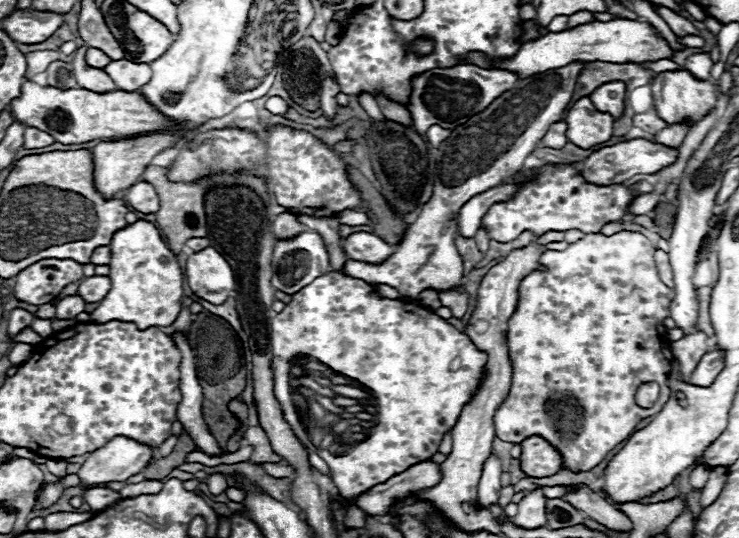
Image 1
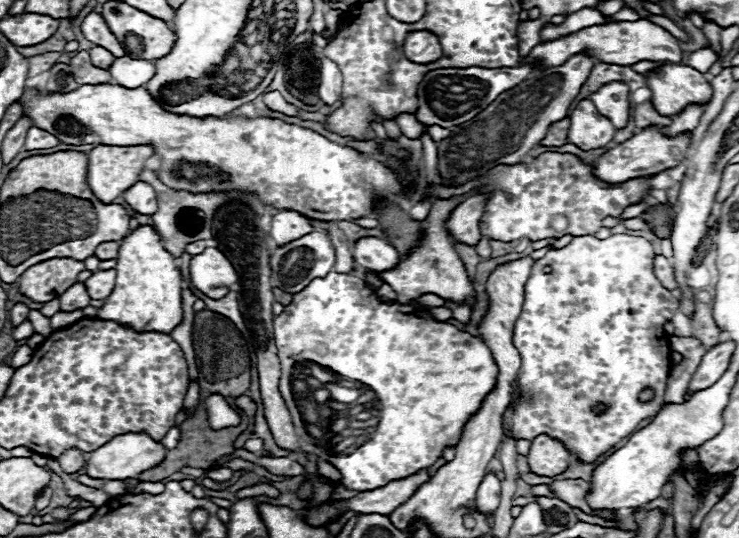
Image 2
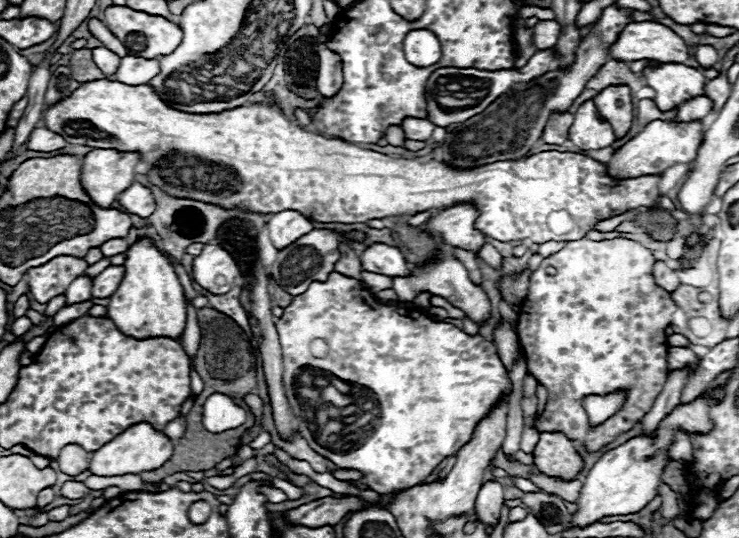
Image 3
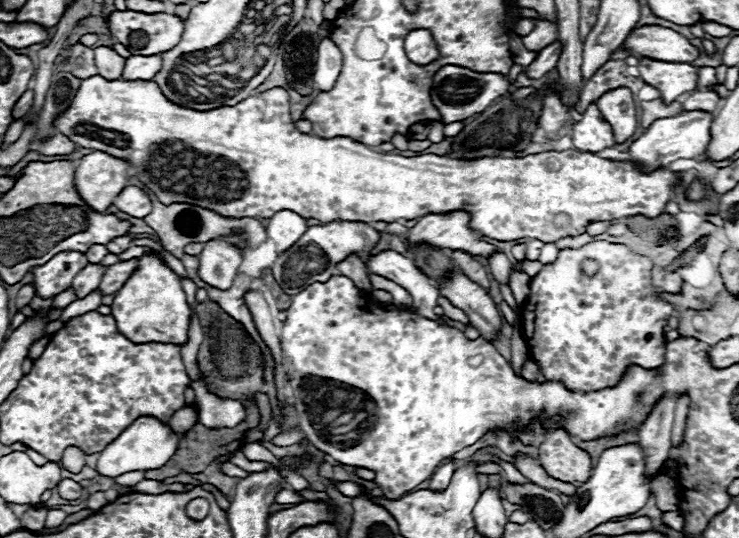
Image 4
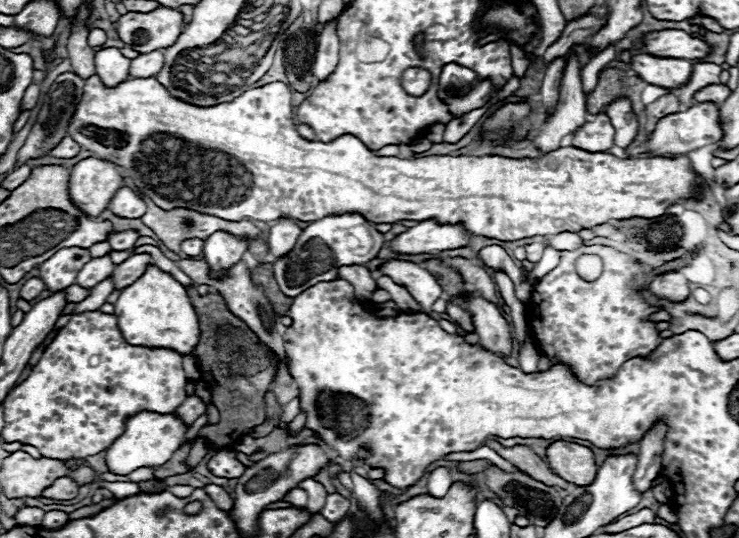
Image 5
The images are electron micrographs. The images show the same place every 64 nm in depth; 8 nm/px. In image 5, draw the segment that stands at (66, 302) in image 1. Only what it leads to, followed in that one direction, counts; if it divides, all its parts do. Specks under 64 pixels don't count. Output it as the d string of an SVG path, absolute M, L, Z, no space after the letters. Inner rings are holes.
M110 252L100 258L92 258L84 264L84 268L76 276L76 284L84 288L94 288L98 282L102 282L108 274L112 274L114 262L110 260Z

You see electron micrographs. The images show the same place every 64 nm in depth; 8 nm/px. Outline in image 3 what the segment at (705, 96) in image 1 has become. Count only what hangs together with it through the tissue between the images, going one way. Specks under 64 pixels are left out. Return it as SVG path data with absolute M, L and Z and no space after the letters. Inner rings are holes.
M650 62L642 76L650 88L656 92L656 106L660 110L672 110L682 102L704 94L704 76L700 70L686 64L662 64Z

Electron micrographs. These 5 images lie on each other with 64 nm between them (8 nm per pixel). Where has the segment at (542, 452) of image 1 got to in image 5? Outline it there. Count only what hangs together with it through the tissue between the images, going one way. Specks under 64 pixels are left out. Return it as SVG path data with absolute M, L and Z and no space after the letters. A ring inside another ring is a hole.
M558 440L550 444L550 448L546 450L546 460L558 476L562 476L566 482L572 482L576 486L592 484L598 472L594 452L586 446L572 444L566 440Z

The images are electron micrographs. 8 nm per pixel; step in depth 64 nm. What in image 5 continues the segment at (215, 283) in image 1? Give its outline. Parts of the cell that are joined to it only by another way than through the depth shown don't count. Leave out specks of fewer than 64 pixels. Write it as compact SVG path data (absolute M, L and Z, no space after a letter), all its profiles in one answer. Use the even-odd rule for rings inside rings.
M218 230L204 242L202 254L206 256L206 262L210 264L210 268L218 272L236 264L246 250L248 250L246 238L236 238L228 232Z

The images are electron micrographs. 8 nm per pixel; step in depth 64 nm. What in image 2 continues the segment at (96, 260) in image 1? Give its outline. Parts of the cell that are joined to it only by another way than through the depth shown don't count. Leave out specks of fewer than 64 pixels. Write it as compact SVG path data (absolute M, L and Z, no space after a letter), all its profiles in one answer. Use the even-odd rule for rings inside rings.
M104 242L104 244L100 244L100 246L96 248L94 254L96 254L100 260L110 260L110 258L116 258L118 248L120 248L118 242Z

